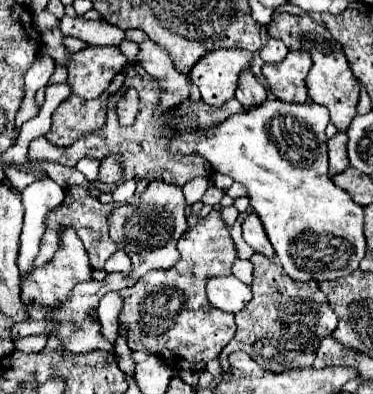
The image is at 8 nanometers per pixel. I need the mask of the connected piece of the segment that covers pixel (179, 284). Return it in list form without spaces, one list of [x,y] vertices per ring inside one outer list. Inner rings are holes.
[[[210,211],[194,227],[190,227],[190,231],[184,233],[184,237],[178,241],[178,247],[182,259],[176,267],[168,271],[150,271],[148,275],[144,275],[144,279],[138,279],[134,287],[120,291],[124,299],[124,307],[118,319],[128,327],[128,347],[132,351],[146,351],[158,355],[174,369],[202,371],[210,359],[216,359],[220,355],[220,351],[230,343],[236,331],[234,315],[214,309],[204,295],[204,283],[208,281],[208,277],[232,273],[230,267],[236,259],[236,249],[230,239],[230,229],[220,219],[220,211]]]

